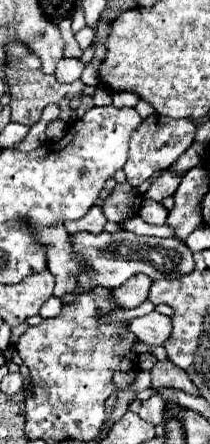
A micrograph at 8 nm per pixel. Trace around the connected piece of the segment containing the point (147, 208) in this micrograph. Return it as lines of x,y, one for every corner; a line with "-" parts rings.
145,201
139,215
151,225
163,225
167,221
167,209
157,201

